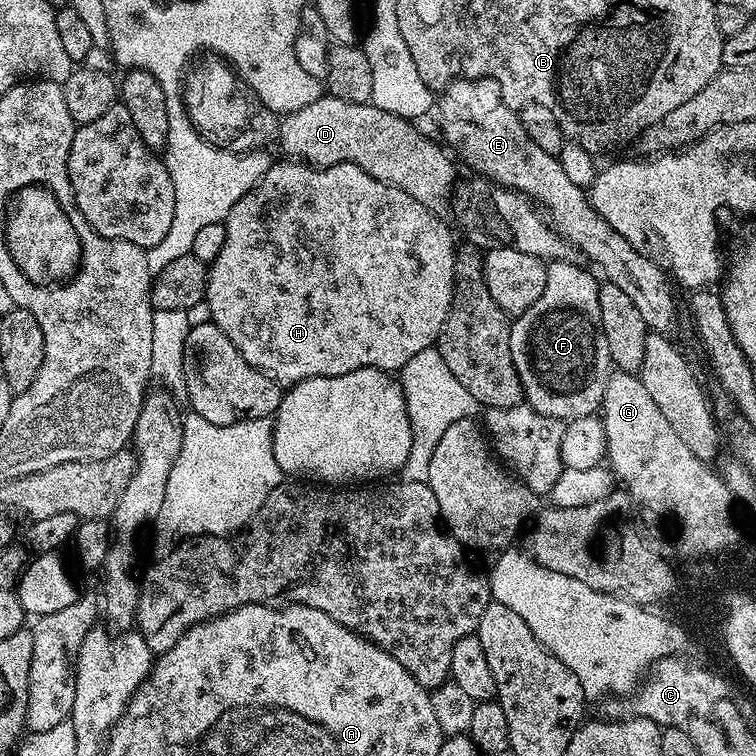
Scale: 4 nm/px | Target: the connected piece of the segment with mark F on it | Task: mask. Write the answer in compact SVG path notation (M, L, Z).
M569 259L551 261L541 297L509 325L511 360L524 388L524 400L528 407L538 410L538 414L565 422L601 411L610 369L613 367L610 346L606 346L606 334L600 325L602 310L598 310L598 290L601 281L572 263Z

